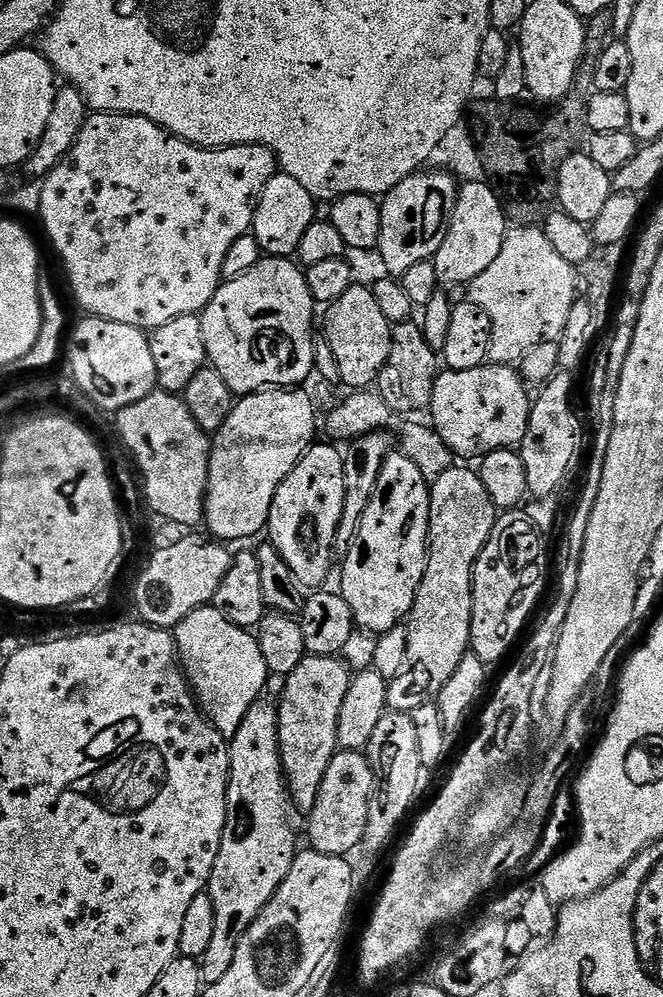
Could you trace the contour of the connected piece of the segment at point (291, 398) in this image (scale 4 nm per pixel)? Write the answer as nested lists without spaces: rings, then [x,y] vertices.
[[[269,386],[249,396],[239,397],[230,410],[230,418],[214,434],[212,453],[208,463],[208,493],[204,495],[203,523],[213,537],[221,542],[248,540],[265,531],[270,518],[270,506],[278,486],[294,470],[294,466],[312,447],[316,436],[318,413],[314,402],[306,398],[303,387],[281,388]]]

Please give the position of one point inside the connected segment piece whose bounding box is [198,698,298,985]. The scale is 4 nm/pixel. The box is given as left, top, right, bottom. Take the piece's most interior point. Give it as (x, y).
(258, 846)

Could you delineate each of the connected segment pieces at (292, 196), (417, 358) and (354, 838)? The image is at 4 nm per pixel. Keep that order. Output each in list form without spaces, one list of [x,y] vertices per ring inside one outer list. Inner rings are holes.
[[[277,171],[275,176],[266,182],[256,204],[256,213],[252,219],[251,235],[255,236],[261,253],[268,258],[292,258],[299,253],[300,243],[306,230],[318,218],[318,201],[298,182],[298,178],[290,178],[286,173]]]
[[[416,322],[392,325],[390,358],[378,381],[378,395],[389,409],[396,412],[420,412],[429,407],[438,375],[438,352],[428,345],[422,329]]]
[[[347,750],[337,751],[335,758],[326,766],[326,778],[322,778],[322,786],[318,790],[318,798],[314,802],[311,812],[307,813],[308,840],[313,849],[322,854],[331,856],[347,857],[348,852],[355,848],[359,849],[364,843],[366,832],[366,818],[370,818],[370,802],[372,795],[376,793],[376,770],[374,765],[368,761],[363,751],[349,752]]]

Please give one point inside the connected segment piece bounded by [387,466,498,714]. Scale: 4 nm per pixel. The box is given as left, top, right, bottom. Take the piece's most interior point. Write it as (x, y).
(462, 516)

